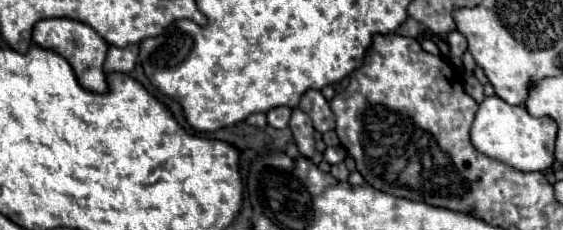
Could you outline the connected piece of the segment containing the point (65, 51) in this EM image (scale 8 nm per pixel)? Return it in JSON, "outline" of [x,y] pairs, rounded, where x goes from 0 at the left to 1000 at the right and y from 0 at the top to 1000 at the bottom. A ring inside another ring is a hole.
{"outline":[[[85,78],[85,87],[71,87],[57,139],[57,183],[71,209],[92,217],[99,235],[107,235],[110,252],[121,261],[121,278],[128,278],[131,322],[139,339],[139,357],[163,400],[192,400],[192,357],[188,357],[188,322],[185,322],[185,252],[192,226],[192,191],[156,113],[124,78]]]}

